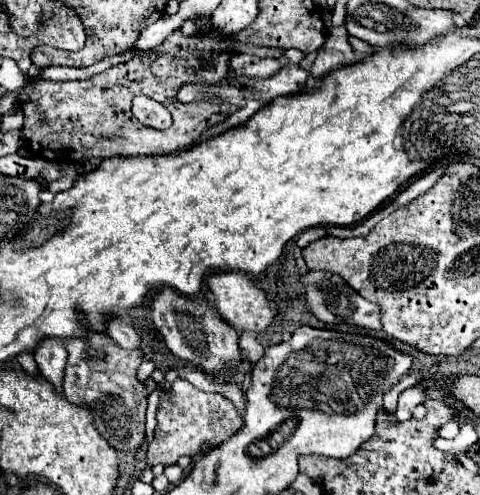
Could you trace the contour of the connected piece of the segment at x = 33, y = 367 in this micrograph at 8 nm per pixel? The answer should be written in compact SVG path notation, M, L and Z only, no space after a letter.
M25 352L25 353L18 355L15 359L21 365L21 368L25 372L31 375L39 374L39 369L37 367L37 364L35 363L33 354Z

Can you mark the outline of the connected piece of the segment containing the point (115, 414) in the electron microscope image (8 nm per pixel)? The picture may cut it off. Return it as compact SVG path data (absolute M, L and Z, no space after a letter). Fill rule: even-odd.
M87 331L87 337L67 339L67 367L63 379L63 393L75 405L87 405L93 411L97 431L109 441L113 449L135 455L145 441L145 407L147 391L137 379L137 367L141 365L141 351L121 349L105 333ZM89 349L105 353L101 359L89 357Z

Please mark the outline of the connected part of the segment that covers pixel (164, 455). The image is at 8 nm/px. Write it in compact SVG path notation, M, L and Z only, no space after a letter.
M175 379L171 383L169 391L163 391L159 397L159 409L157 409L157 427L153 433L153 441L147 443L147 465L173 465L181 455L197 455L201 445L205 441L209 443L223 443L233 433L243 427L243 419L233 409L231 401L225 401L225 397L217 393L205 393L193 387L185 379Z

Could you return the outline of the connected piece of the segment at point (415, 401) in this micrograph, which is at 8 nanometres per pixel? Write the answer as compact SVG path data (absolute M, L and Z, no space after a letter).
M421 385L417 387L411 387L411 389L405 389L399 399L397 399L397 407L393 411L393 415L397 417L397 421L403 421L403 419L409 419L413 409L425 401L425 391Z

